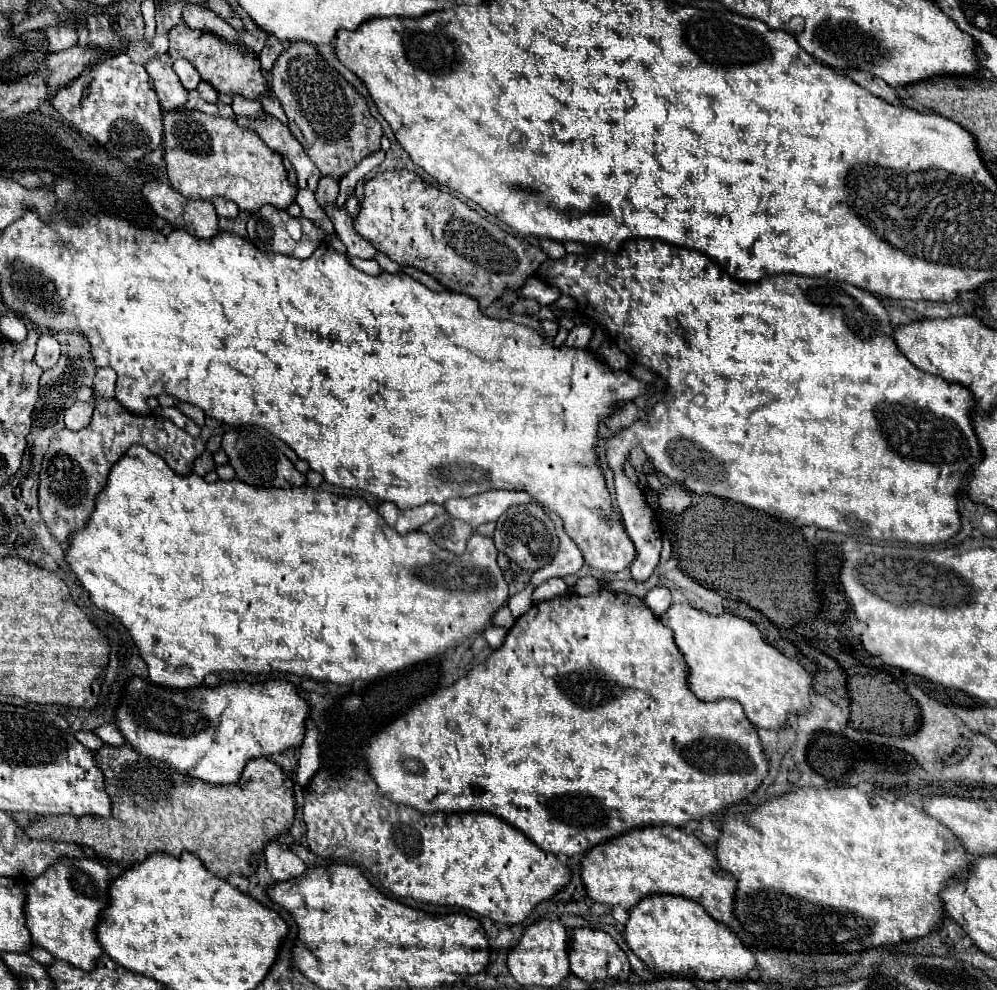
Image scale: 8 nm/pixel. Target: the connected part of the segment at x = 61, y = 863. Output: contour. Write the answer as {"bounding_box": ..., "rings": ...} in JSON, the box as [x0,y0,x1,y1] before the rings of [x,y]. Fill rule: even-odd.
{"bounding_box":[25,856,107,970],"rings":[[[61,856],[49,870],[25,884],[25,926],[31,942],[45,948],[55,960],[91,970],[95,958],[103,952],[93,936],[99,912],[107,906],[107,884],[107,868],[97,860]]]}

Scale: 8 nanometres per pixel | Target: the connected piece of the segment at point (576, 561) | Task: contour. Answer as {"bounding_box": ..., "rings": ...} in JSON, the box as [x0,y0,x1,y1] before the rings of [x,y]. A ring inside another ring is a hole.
{"bounding_box":[527,506,583,594],"rings":[[[541,506],[543,511],[551,518],[551,522],[555,524],[555,530],[557,530],[557,536],[559,536],[559,550],[557,554],[553,556],[553,560],[549,562],[549,566],[543,566],[541,570],[537,570],[531,578],[531,582],[527,584],[527,592],[531,594],[541,582],[553,578],[553,576],[569,576],[569,574],[575,574],[581,566],[583,566],[583,554],[581,550],[577,548],[577,544],[563,532],[563,522],[561,522],[561,516],[559,514],[553,514],[549,508]]]}

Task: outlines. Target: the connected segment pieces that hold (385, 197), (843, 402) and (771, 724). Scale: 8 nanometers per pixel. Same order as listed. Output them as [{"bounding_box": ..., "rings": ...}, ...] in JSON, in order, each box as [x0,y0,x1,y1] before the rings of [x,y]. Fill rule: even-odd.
[{"bounding_box":[355,170,541,308],"rings":[[[409,170],[381,172],[365,184],[365,200],[361,202],[355,230],[363,238],[367,238],[379,252],[385,252],[393,262],[423,270],[449,290],[477,298],[481,308],[487,308],[491,302],[495,302],[505,288],[523,286],[523,282],[541,264],[541,248],[537,244],[525,244],[525,240],[503,232],[499,226],[487,222],[471,206],[467,206],[453,194],[423,182],[415,172]]]},{"bounding_box":[539,240,981,582],"rings":[[[629,240],[619,252],[609,252],[593,246],[589,254],[567,254],[559,260],[547,260],[539,268],[539,276],[555,286],[563,296],[571,296],[579,310],[597,314],[597,322],[609,332],[617,348],[625,352],[633,362],[653,370],[665,382],[665,392],[655,402],[655,406],[645,408],[647,420],[637,420],[629,428],[623,428],[605,440],[605,460],[613,472],[613,482],[617,506],[622,515],[625,530],[637,548],[637,558],[631,564],[631,576],[639,582],[647,580],[661,554],[661,533],[655,513],[648,507],[642,489],[629,481],[625,474],[625,462],[635,446],[641,446],[653,468],[665,474],[671,482],[681,482],[691,494],[713,494],[755,510],[763,510],[775,518],[787,520],[795,526],[815,526],[833,532],[843,532],[849,536],[867,536],[873,540],[897,540],[911,544],[937,544],[949,540],[959,530],[959,512],[955,502],[955,492],[961,478],[981,460],[981,448],[977,444],[975,432],[971,428],[973,398],[967,388],[959,384],[949,384],[939,376],[917,370],[895,346],[891,334],[893,326],[889,322],[883,304],[869,292],[833,282],[827,278],[809,278],[797,274],[773,274],[757,282],[737,282],[725,270],[721,270],[711,258],[697,250],[685,250],[669,246],[661,240]],[[669,318],[677,318],[685,330],[685,340],[677,338],[667,326]]]},{"bounding_box":[659,604,813,730],"rings":[[[671,604],[669,610],[659,620],[667,624],[669,630],[673,630],[675,644],[681,650],[681,656],[689,668],[687,686],[699,700],[705,702],[723,700],[723,698],[737,700],[743,706],[749,722],[753,722],[757,728],[773,728],[773,730],[785,724],[789,712],[803,712],[805,708],[809,708],[809,694],[813,692],[811,674],[805,672],[799,662],[783,656],[779,650],[767,644],[761,632],[749,620],[733,614],[711,616],[695,610],[689,604]]]}]

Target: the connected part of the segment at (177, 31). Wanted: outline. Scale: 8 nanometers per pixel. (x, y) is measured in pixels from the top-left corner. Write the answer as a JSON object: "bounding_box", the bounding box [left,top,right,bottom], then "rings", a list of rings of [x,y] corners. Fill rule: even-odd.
{"bounding_box":[167,22,267,98],"rings":[[[185,22],[171,28],[167,38],[169,38],[167,54],[173,60],[177,60],[177,58],[189,60],[195,66],[195,70],[201,74],[201,78],[205,82],[209,82],[217,92],[241,94],[245,98],[259,98],[261,94],[267,92],[267,82],[265,82],[265,76],[261,72],[259,60],[245,46],[225,44],[219,38],[215,38],[213,34],[191,30]]]}

